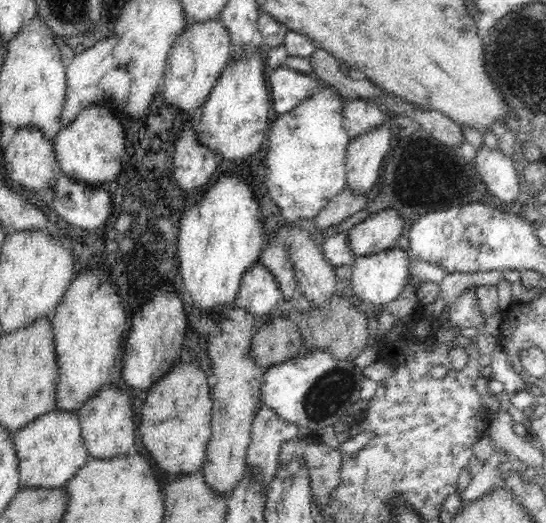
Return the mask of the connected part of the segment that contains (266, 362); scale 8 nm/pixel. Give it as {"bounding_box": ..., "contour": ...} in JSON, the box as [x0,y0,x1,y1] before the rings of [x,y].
{"bounding_box":[251,316,305,370],"contour":[[[280,316],[263,324],[254,334],[251,356],[257,366],[267,370],[273,365],[299,356],[305,351],[299,326],[294,326],[291,316]]]}

